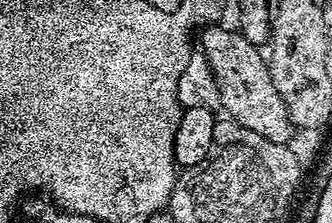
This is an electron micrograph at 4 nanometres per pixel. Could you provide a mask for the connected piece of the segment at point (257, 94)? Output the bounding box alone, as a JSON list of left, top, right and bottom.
[198,24,294,143]

